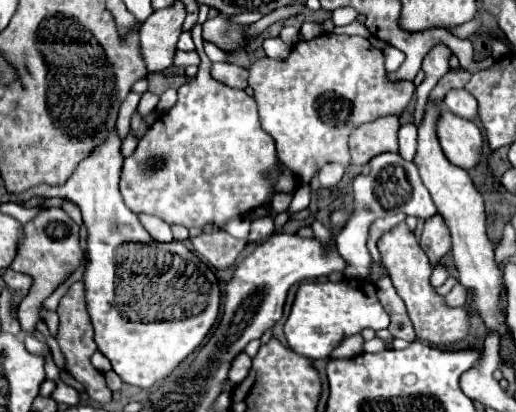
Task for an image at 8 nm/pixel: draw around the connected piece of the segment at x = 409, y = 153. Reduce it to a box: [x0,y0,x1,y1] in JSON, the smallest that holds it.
[399,123,417,161]

